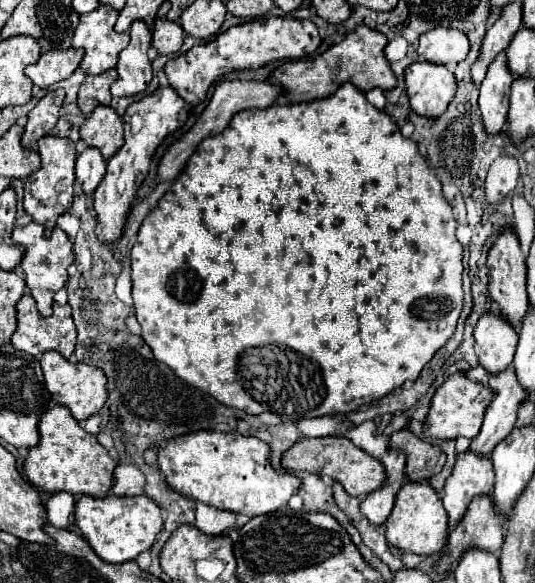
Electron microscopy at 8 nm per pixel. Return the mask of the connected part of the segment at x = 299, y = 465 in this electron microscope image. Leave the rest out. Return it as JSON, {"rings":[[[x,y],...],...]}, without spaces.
{"rings":[[[300,438],[292,448],[288,448],[282,454],[282,468],[284,470],[304,470],[318,476],[330,476],[336,482],[340,482],[348,494],[362,496],[378,488],[384,480],[384,468],[378,460],[374,460],[370,454],[354,446],[348,438]]]}

